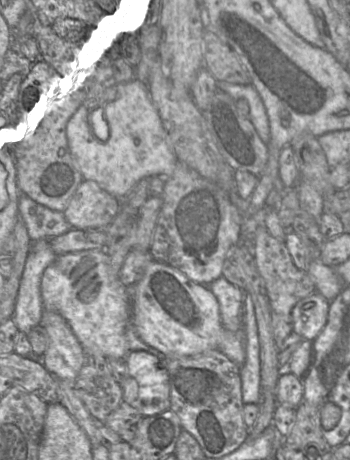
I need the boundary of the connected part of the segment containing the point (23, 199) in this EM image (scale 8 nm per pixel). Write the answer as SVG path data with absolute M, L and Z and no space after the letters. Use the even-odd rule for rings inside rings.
M23 193L19 195L19 215L32 241L51 239L73 228L63 212L39 204Z

